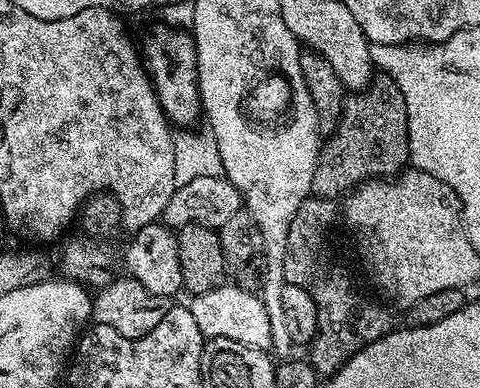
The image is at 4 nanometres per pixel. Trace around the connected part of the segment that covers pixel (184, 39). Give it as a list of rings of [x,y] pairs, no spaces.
[[[176,24],[167,25],[150,27],[145,32],[144,39],[139,39],[138,49],[144,69],[152,80],[152,86],[156,89],[156,95],[169,123],[176,128],[192,128],[202,118],[198,52],[195,40],[187,29]]]

